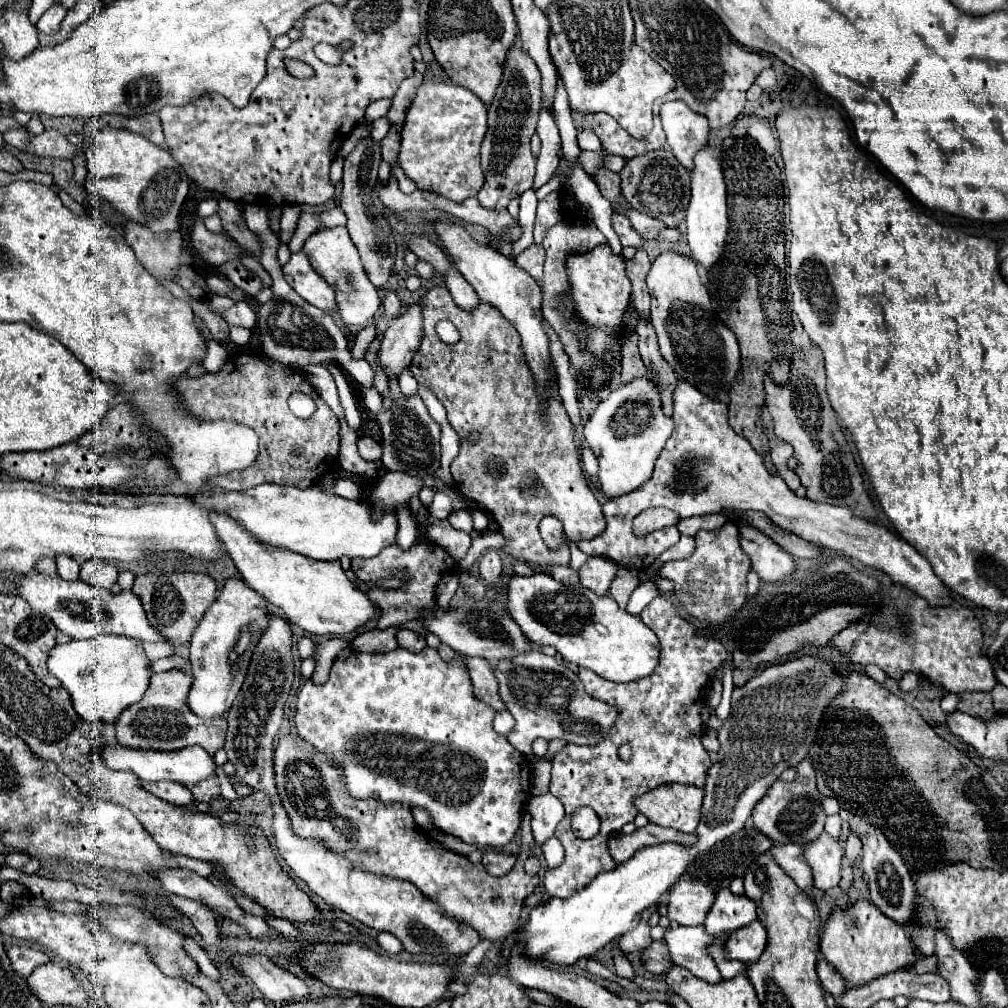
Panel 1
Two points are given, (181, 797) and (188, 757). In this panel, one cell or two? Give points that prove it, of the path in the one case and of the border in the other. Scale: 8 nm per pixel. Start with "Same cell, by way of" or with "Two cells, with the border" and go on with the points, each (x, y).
Two cells, with the border (140, 780), (152, 783), (159, 781), (178, 782), (179, 784), (188, 787)

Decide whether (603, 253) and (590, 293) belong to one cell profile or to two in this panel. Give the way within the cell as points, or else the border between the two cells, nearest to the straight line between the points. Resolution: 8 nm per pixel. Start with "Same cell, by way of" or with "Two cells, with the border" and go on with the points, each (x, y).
Same cell, by way of (601, 283), (598, 293)

